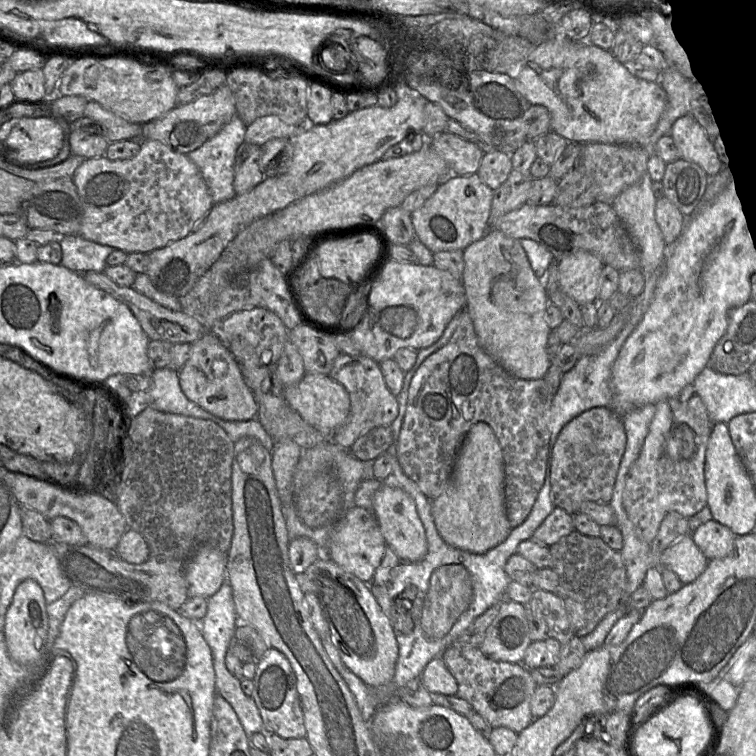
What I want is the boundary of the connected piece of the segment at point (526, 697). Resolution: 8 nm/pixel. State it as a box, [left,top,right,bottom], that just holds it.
[442,645,537,734]

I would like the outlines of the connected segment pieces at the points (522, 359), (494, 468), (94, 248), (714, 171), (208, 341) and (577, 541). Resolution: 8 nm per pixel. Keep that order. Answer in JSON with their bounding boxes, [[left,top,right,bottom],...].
[[462,229,551,379],[431,422,512,554],[59,235,115,273],[669,114,726,177],[178,331,258,421],[549,530,626,638]]

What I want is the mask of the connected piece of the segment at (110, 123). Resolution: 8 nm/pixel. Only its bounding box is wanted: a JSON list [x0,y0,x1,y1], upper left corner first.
[84,101,142,143]

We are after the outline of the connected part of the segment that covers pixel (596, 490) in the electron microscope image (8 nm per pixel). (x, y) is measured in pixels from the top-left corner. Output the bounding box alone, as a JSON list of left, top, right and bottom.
[551,407,626,515]

